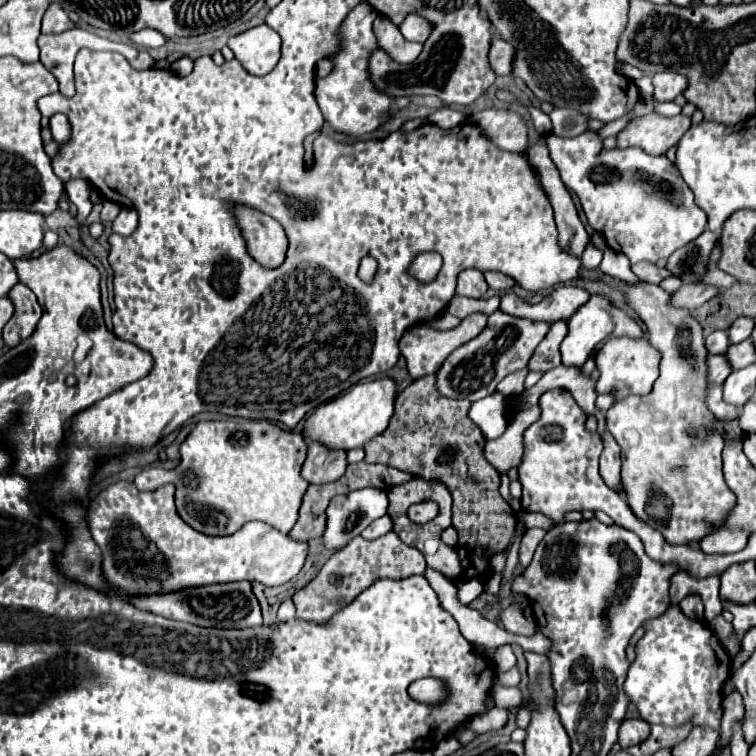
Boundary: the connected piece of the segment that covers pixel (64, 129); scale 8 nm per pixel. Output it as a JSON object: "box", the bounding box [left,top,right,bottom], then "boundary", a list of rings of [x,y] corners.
{"box":[49,113,72,145],"boundary":[[[57,113],[50,118],[49,122],[50,131],[54,141],[58,145],[66,143],[70,137],[72,137],[72,131],[70,131],[70,121],[66,115],[62,113]]]}

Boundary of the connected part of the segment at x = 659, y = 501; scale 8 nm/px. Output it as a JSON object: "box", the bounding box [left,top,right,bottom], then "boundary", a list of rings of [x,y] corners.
{"box":[606,281,736,545],"boundary":[[[620,281],[620,289],[626,297],[628,307],[632,307],[638,317],[644,321],[650,333],[650,343],[661,353],[659,365],[660,375],[654,383],[654,391],[648,397],[628,397],[620,403],[614,403],[606,413],[606,427],[618,441],[622,449],[622,485],[628,497],[628,505],[636,513],[636,517],[650,523],[656,531],[668,539],[672,545],[686,545],[690,541],[700,541],[712,527],[720,525],[726,517],[726,511],[732,509],[736,497],[728,489],[722,477],[722,439],[720,435],[710,435],[704,441],[698,441],[690,435],[698,425],[712,427],[714,415],[704,407],[702,395],[706,389],[704,379],[704,339],[702,327],[696,319],[690,317],[690,311],[672,311],[668,307],[668,293],[652,283],[624,283]]]}

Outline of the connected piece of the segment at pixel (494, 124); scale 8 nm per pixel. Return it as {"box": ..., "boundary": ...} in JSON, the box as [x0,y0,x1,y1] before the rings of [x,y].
{"box":[470,109,528,153],"boundary":[[[486,109],[486,111],[474,113],[470,121],[478,125],[482,133],[488,135],[488,139],[504,151],[520,153],[528,147],[528,129],[518,113]]]}

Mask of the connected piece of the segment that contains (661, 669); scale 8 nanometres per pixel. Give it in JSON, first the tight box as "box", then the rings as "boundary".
{"box":[624,605,730,731],"boundary":[[[668,605],[668,609],[654,619],[642,623],[644,635],[636,643],[636,659],[628,669],[624,681],[624,693],[636,705],[640,717],[650,725],[680,727],[690,723],[692,727],[710,727],[720,731],[722,719],[722,687],[730,677],[730,655],[724,651],[722,643],[716,639],[712,629],[704,619],[690,619],[682,613],[680,605]]]}

